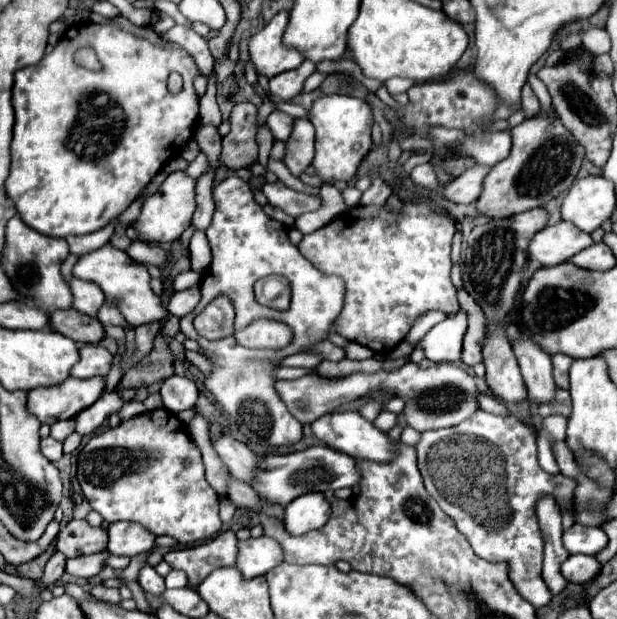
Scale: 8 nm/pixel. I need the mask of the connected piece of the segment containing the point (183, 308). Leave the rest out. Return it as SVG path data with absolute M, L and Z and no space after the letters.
M195 285L191 289L173 293L167 309L171 311L171 315L175 315L175 317L181 319L181 317L185 317L187 313L191 313L197 307L199 299L201 299L201 291L199 291L199 285Z

